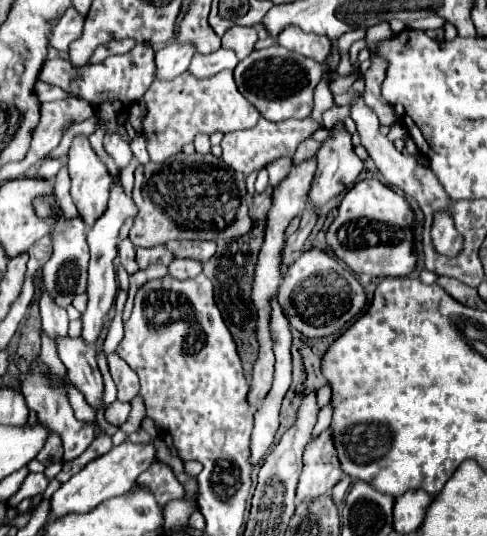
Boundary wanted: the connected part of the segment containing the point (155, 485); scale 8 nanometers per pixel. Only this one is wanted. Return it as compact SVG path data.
M156 462L150 466L150 470L142 472L138 476L138 486L146 486L158 500L160 508L164 510L164 506L172 500L184 500L186 498L186 490L184 486L178 482L176 474L172 472L172 468L164 462Z

